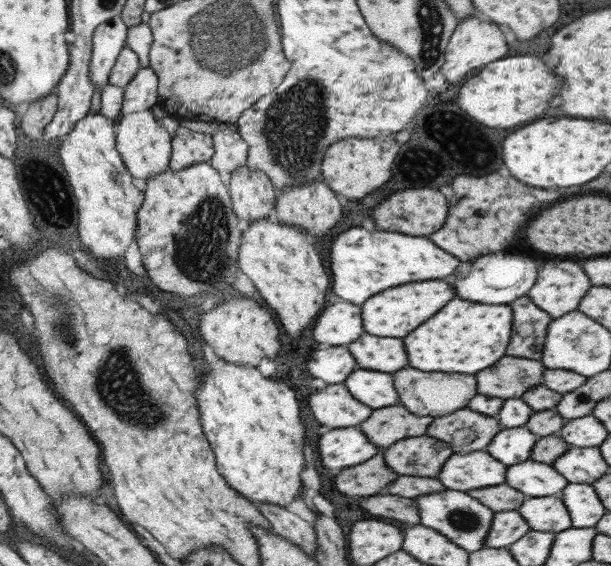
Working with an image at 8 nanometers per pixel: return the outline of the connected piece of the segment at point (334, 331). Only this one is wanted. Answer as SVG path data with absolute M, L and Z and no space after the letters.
M338 299L326 305L312 327L312 339L324 346L346 346L364 333L360 325L361 306Z

